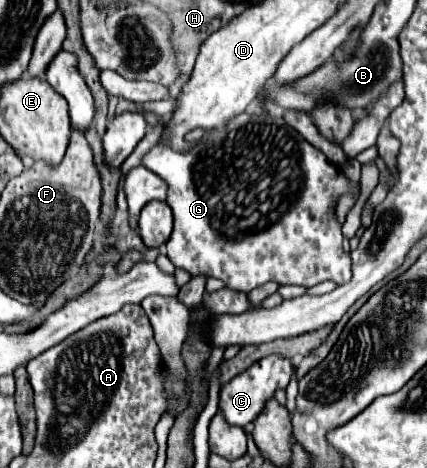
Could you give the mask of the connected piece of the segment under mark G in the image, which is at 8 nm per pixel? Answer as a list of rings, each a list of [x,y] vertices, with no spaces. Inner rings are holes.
[[[248,113],[236,115],[234,119],[230,119],[230,123],[226,123],[226,127],[222,127],[222,131],[214,131],[214,135],[210,135],[210,139],[206,141],[202,139],[202,131],[190,131],[186,139],[194,139],[194,147],[186,153],[176,153],[176,151],[170,151],[170,147],[162,147],[160,143],[156,143],[142,157],[142,165],[154,171],[158,177],[162,177],[164,183],[168,185],[166,203],[174,211],[174,231],[166,243],[166,253],[176,267],[186,269],[190,275],[216,277],[224,281],[228,289],[242,291],[242,293],[250,293],[254,287],[260,287],[268,281],[276,281],[278,285],[302,285],[302,287],[314,287],[322,281],[334,281],[336,285],[344,285],[350,281],[352,277],[350,275],[350,253],[344,253],[342,249],[342,233],[340,233],[340,223],[336,219],[336,205],[338,205],[338,199],[346,193],[356,193],[356,199],[358,199],[360,191],[356,191],[350,185],[344,171],[336,167],[334,163],[330,163],[320,149],[312,147],[294,127],[286,125],[282,117],[276,119],[270,115],[248,115]]]

